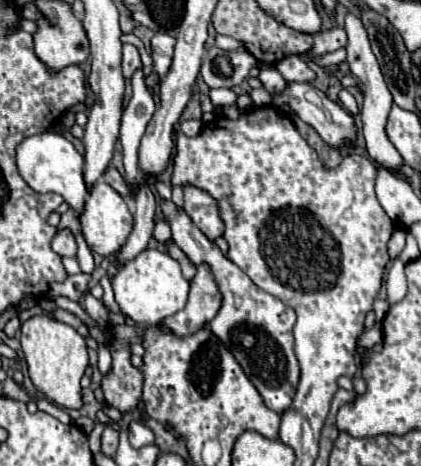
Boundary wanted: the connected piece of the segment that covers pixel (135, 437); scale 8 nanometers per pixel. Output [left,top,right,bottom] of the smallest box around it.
[128,420,154,448]

